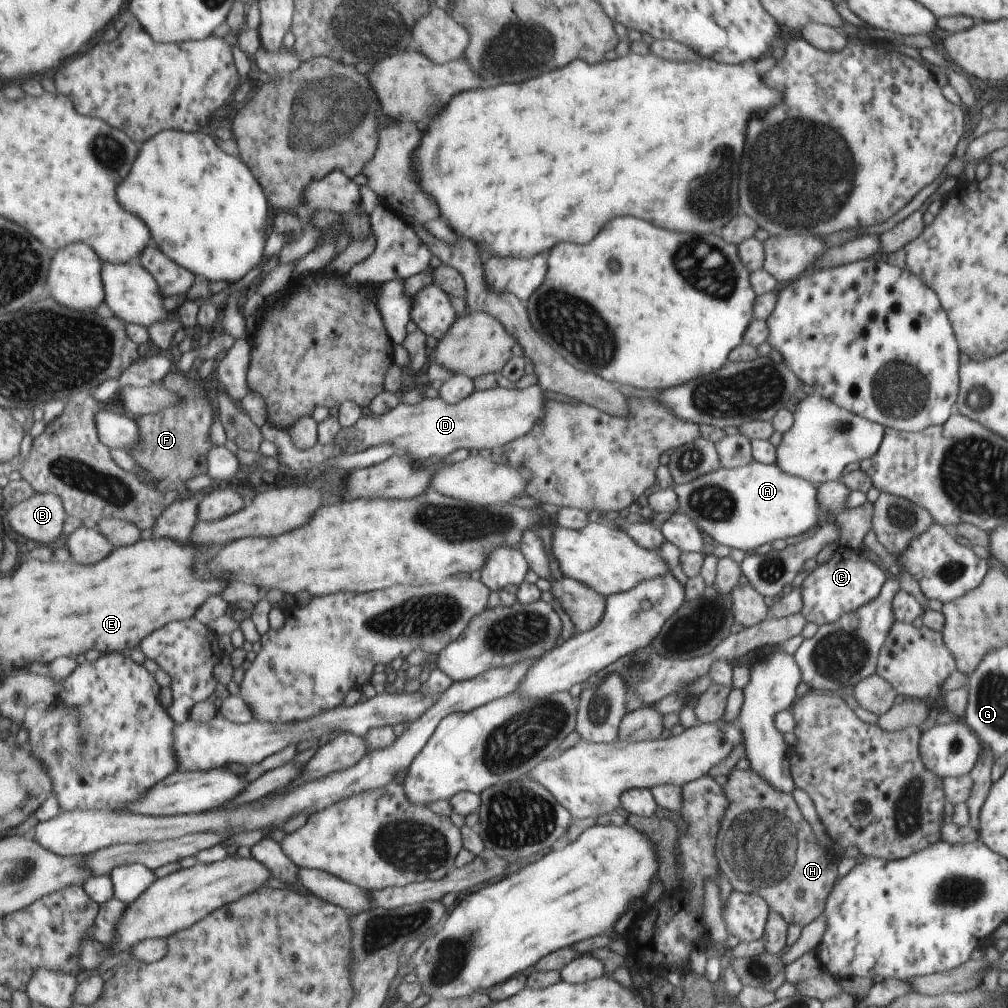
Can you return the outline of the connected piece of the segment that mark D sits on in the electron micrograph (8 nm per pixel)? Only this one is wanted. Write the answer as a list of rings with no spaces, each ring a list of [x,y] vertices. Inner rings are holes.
[[[536,383],[522,390],[495,388],[487,391],[474,391],[468,398],[455,404],[447,403],[439,396],[424,398],[415,405],[398,403],[390,412],[382,416],[362,415],[354,426],[341,428],[332,444],[341,447],[343,454],[364,452],[372,446],[392,444],[396,453],[404,452],[412,461],[430,456],[447,457],[456,449],[486,450],[501,449],[514,439],[523,437],[532,430],[540,419],[545,417],[543,388]]]

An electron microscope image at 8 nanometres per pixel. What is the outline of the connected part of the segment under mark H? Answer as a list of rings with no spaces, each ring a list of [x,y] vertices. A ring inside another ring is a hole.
[[[734,768],[722,788],[728,806],[726,818],[719,824],[715,842],[718,868],[734,889],[741,893],[758,893],[768,903],[770,910],[781,914],[789,924],[803,928],[816,920],[823,913],[825,898],[837,881],[839,858],[819,843],[811,824],[801,815],[793,796],[773,789],[754,769]]]

